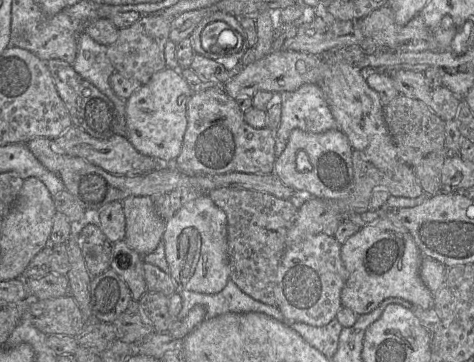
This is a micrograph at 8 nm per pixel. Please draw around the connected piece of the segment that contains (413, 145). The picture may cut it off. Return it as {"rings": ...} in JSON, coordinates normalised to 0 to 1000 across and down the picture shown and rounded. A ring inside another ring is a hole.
{"rings":[[[842,260],[810,293],[810,320],[846,448],[873,459],[905,423],[939,409],[939,337],[890,279]]]}

